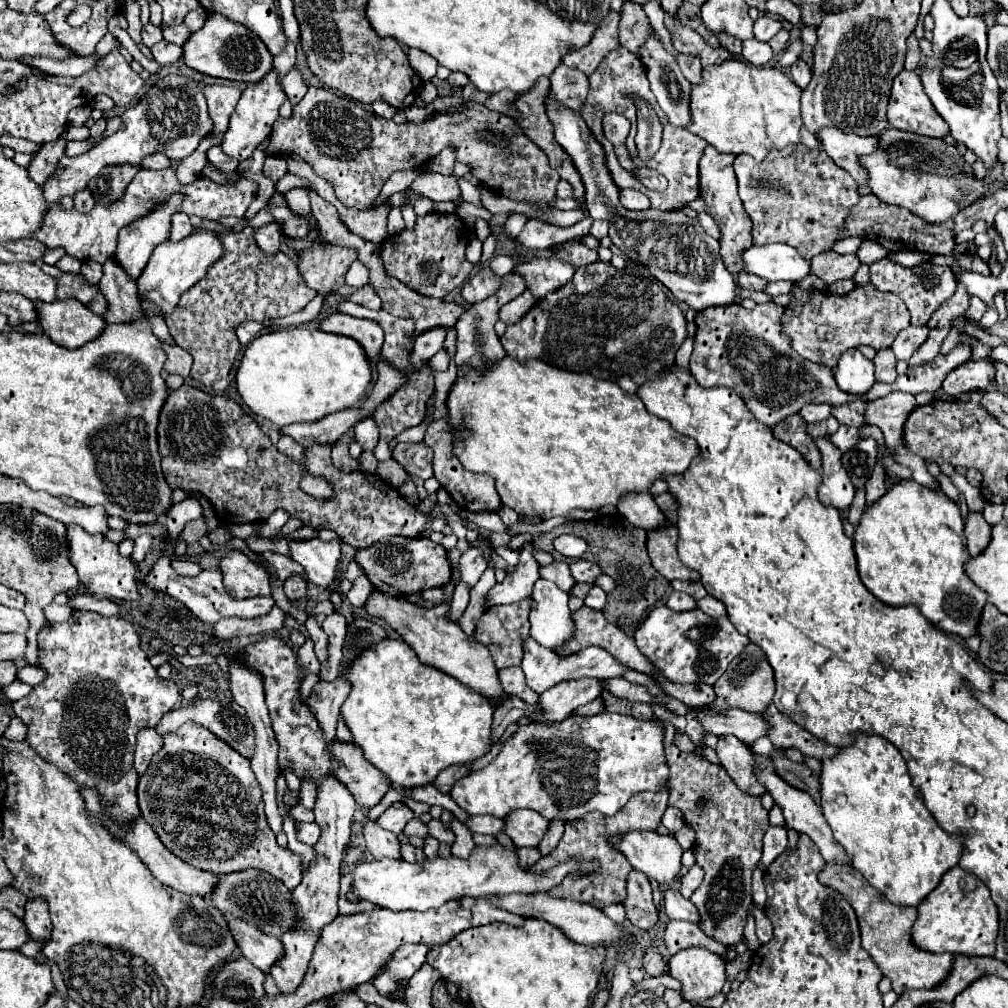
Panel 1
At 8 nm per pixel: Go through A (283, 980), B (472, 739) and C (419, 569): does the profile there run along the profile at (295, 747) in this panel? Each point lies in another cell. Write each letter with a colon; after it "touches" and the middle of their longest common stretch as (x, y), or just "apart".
A: touches (342, 785)
B: touches (372, 762)
C: apart

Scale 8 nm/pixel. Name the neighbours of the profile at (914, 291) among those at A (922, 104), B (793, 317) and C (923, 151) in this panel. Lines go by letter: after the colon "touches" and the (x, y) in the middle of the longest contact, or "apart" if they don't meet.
A: apart
B: touches (897, 296)
C: apart

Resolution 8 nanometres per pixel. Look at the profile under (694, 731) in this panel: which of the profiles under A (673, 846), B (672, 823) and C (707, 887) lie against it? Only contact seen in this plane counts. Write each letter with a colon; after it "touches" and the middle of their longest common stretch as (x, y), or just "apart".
A: apart
B: apart
C: touches (698, 755)

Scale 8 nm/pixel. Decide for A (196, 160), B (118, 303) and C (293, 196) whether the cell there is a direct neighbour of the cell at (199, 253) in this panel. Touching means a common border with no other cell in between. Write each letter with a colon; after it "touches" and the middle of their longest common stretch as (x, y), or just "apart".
A: apart
B: touches (137, 290)
C: apart

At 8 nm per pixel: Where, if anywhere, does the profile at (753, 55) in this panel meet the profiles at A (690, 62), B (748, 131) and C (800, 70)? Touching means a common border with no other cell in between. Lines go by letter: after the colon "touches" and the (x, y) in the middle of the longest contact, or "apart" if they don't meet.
A: apart
B: touches (752, 64)
C: apart

